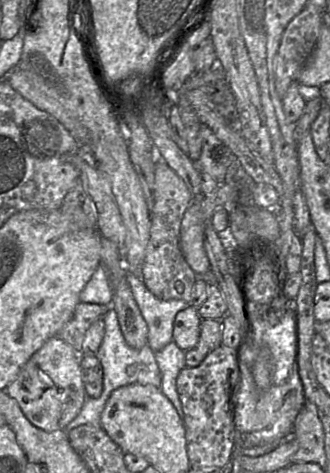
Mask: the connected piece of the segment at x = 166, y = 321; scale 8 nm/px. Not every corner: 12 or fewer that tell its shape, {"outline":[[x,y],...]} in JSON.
{"outline":[[141,277],[127,281],[157,352],[173,341],[175,316],[190,305],[158,300]]}

